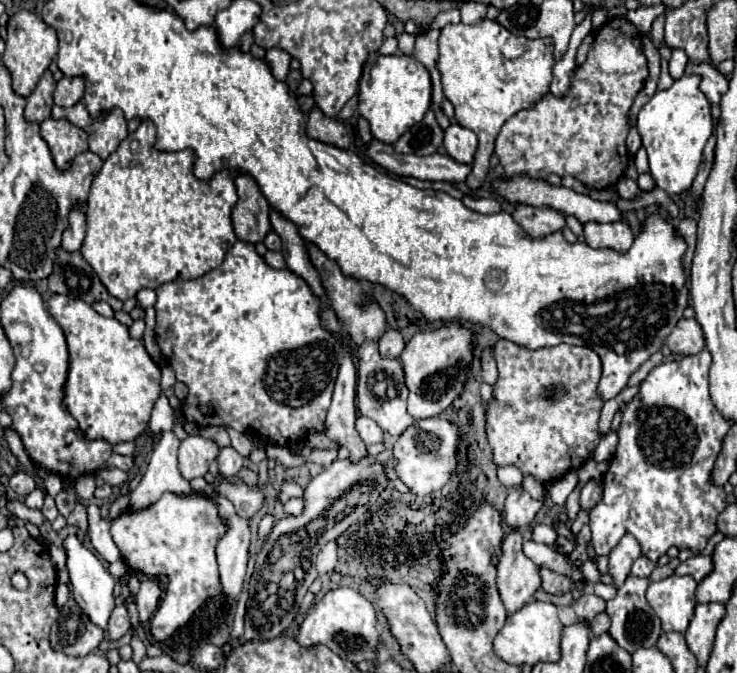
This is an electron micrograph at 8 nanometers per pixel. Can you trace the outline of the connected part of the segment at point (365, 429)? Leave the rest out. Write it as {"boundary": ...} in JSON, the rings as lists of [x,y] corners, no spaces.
{"boundary":[[[358,417],[356,421],[356,431],[360,433],[362,441],[366,445],[372,445],[372,443],[382,443],[384,441],[384,431],[378,427],[378,423],[374,423],[372,419],[368,417]]]}

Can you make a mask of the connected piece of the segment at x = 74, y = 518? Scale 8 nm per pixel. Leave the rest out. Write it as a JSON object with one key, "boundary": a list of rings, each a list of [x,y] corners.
{"boundary":[[[78,505],[78,507],[72,511],[72,515],[68,517],[68,525],[76,525],[76,527],[80,529],[80,537],[84,539],[86,531],[88,531],[88,513],[86,513],[86,507]]]}

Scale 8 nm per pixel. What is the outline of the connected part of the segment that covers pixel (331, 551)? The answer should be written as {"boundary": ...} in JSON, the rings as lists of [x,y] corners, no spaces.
{"boundary":[[[328,541],[322,545],[318,553],[318,573],[328,575],[334,571],[334,565],[336,565],[336,543]]]}

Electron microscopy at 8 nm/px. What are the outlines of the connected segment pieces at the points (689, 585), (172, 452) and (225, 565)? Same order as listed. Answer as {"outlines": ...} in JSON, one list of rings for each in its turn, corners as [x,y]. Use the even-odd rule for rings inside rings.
{"outlines":[[[[672,575],[664,581],[648,585],[646,599],[660,617],[662,631],[686,631],[698,603],[696,587],[698,583],[690,575]]],[[[164,431],[162,439],[154,447],[148,469],[140,481],[140,485],[130,495],[130,511],[142,511],[154,505],[164,493],[174,495],[190,495],[190,483],[180,479],[178,471],[178,437],[174,431]]],[[[212,493],[210,499],[218,507],[218,515],[226,525],[226,533],[220,537],[216,545],[216,559],[220,567],[220,581],[222,589],[228,597],[228,603],[236,603],[248,563],[248,549],[250,549],[250,521],[240,517],[232,501],[226,497]]]]}

